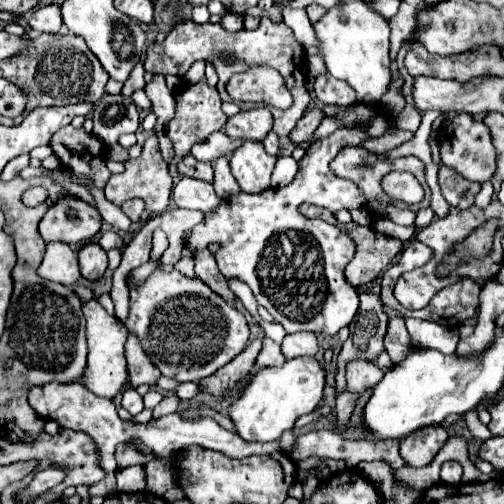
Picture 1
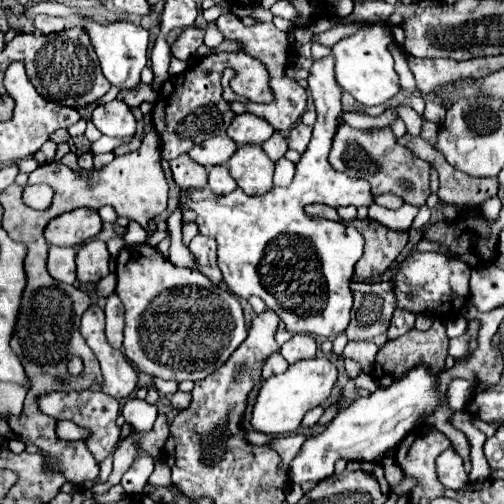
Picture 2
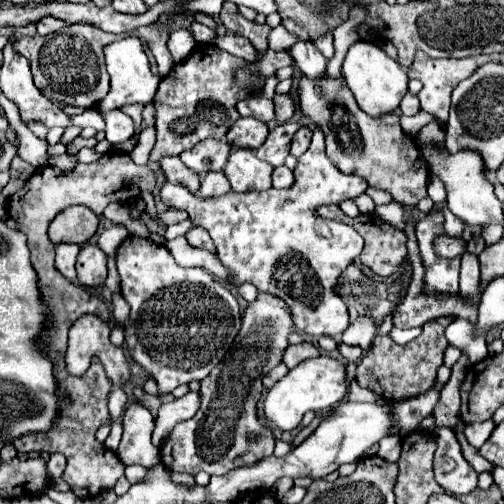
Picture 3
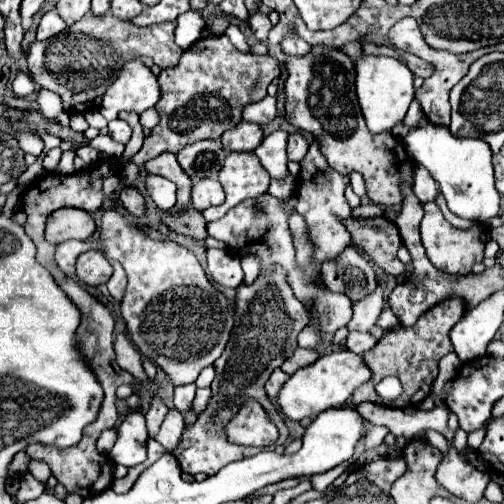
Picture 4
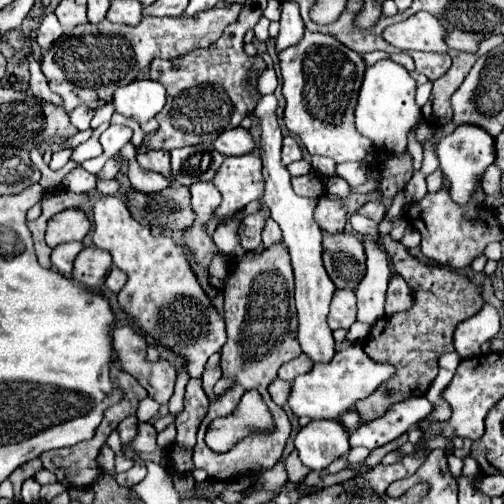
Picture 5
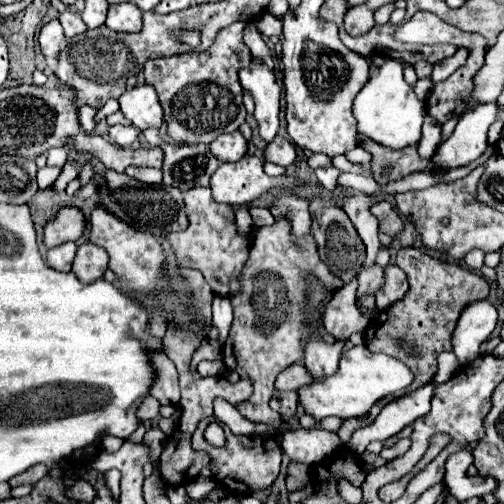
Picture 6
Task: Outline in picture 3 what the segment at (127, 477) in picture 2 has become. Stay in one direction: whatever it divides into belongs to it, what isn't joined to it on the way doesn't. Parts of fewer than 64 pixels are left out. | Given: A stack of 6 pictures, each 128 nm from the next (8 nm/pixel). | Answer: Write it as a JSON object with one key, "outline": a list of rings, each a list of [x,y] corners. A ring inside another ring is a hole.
{"outline":[[[130,403],[122,417],[123,433],[116,455],[120,460],[130,464],[140,464],[144,468],[152,468],[152,464],[160,464],[160,450],[150,442],[154,430],[154,416],[148,408],[140,403]]]}

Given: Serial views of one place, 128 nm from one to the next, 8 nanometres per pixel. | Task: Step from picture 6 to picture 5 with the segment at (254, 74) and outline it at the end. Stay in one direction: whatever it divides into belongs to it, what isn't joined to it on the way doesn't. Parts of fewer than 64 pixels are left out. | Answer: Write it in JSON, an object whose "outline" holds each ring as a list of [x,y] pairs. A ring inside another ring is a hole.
{"outline":[[[274,94],[262,96],[254,114],[262,120],[262,140],[260,140],[260,156],[264,162],[264,180],[266,180],[266,192],[264,192],[264,202],[268,204],[272,212],[272,220],[278,222],[284,234],[284,244],[290,252],[292,258],[292,268],[294,268],[294,278],[296,278],[296,308],[298,308],[298,342],[302,346],[302,352],[310,356],[314,362],[330,362],[334,356],[334,338],[332,330],[326,324],[328,316],[328,306],[332,302],[334,294],[334,284],[330,276],[326,274],[322,266],[322,232],[318,224],[312,218],[312,212],[316,208],[318,200],[312,198],[302,198],[296,196],[290,184],[290,172],[286,166],[280,162],[280,148],[282,148],[282,132],[274,116],[276,110],[276,98]]]}

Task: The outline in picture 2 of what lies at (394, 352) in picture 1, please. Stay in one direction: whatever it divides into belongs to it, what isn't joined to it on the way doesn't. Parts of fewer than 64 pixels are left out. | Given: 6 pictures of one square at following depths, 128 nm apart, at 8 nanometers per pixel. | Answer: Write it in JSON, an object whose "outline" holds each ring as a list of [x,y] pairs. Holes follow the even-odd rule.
{"outline":[[[396,310],[392,316],[392,322],[390,322],[390,328],[388,328],[388,340],[394,340],[394,338],[406,334],[408,330],[412,330],[414,320],[416,320],[416,314],[406,312],[406,310]]]}

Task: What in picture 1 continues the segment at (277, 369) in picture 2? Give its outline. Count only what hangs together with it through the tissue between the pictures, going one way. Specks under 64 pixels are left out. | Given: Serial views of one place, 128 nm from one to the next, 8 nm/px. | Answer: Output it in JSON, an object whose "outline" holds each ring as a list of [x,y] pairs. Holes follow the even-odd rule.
{"outline":[[[264,338],[262,340],[262,350],[260,350],[258,358],[256,358],[256,364],[260,368],[264,368],[264,366],[282,366],[284,362],[286,362],[286,358],[280,352],[280,344],[276,344],[270,338]]]}

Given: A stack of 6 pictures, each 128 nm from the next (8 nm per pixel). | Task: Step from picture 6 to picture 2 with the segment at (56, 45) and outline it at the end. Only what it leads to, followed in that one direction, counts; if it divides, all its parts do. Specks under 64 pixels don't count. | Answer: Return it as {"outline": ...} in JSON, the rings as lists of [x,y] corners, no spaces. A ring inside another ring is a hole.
{"outline":[[[36,16],[36,18],[34,18],[34,26],[36,26],[36,30],[40,30],[42,34],[60,32],[60,30],[66,28],[64,18],[58,18],[58,16]]]}

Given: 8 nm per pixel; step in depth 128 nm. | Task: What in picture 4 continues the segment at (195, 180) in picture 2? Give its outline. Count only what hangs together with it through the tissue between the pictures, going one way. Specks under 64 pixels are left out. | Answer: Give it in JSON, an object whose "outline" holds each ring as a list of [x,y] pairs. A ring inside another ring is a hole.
{"outline":[[[160,154],[154,160],[148,160],[146,170],[150,174],[160,174],[168,180],[172,180],[178,186],[178,204],[174,206],[174,210],[182,210],[190,204],[190,194],[192,194],[192,180],[188,180],[188,176],[184,176],[184,170],[180,168],[178,160],[174,154]],[[133,187],[125,188],[120,194],[120,200],[131,214],[137,217],[144,215],[145,200],[137,189]]]}

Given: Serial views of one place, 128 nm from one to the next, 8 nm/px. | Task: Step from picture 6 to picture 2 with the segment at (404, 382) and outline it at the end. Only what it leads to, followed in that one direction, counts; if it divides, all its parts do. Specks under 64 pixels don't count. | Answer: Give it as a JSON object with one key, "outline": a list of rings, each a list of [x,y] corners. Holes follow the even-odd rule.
{"outline":[[[310,358],[310,360],[298,360],[288,366],[286,372],[270,376],[264,380],[260,394],[254,402],[250,424],[254,430],[270,434],[270,436],[280,436],[280,434],[290,434],[296,432],[304,414],[316,406],[320,406],[324,400],[328,400],[334,382],[336,382],[336,366],[326,360],[326,358]]]}

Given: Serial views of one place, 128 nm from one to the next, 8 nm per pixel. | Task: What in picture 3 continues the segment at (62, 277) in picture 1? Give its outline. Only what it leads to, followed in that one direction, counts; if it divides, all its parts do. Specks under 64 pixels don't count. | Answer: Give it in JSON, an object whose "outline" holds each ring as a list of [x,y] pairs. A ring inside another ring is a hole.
{"outline":[[[56,244],[56,270],[70,282],[76,282],[76,256],[80,252],[78,244]]]}

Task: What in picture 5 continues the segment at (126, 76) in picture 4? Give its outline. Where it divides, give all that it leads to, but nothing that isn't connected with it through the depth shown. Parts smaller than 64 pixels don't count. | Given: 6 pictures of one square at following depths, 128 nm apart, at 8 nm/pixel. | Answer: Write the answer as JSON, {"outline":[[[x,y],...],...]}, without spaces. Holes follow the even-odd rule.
{"outline":[[[134,80],[128,86],[116,88],[112,104],[122,116],[134,118],[136,122],[148,122],[154,118],[166,102],[166,90],[154,80]],[[109,122],[102,124],[94,130],[90,140],[86,140],[86,142],[80,144],[80,146],[76,146],[76,150],[74,150],[74,154],[72,154],[72,160],[76,160],[76,162],[84,162],[84,160],[88,160],[88,158],[102,156],[104,150],[102,150],[102,144],[99,142],[99,137],[109,126]]]}

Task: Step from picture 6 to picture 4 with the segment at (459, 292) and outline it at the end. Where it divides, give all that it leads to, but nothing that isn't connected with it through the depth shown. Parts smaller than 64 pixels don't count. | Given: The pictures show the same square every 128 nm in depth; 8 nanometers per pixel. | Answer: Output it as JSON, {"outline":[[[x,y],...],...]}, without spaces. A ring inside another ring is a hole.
{"outline":[[[384,216],[378,218],[346,218],[342,224],[352,234],[354,246],[358,246],[376,266],[388,276],[404,274],[404,264],[396,258],[396,252],[402,246],[400,232],[392,220]],[[450,298],[444,300],[440,306],[434,306],[432,310],[428,310],[428,314],[424,314],[412,328],[404,328],[398,326],[396,330],[388,332],[370,352],[366,352],[362,358],[368,364],[370,372],[372,372],[372,380],[368,380],[368,384],[356,388],[352,402],[360,404],[360,402],[382,402],[382,398],[376,396],[374,386],[384,378],[384,376],[396,376],[402,382],[402,396],[394,402],[388,402],[394,408],[406,408],[406,406],[418,406],[426,396],[430,396],[432,392],[432,382],[438,376],[438,360],[442,356],[446,356],[448,352],[452,352],[452,342],[448,338],[450,328],[464,316],[464,302],[460,298]]]}

